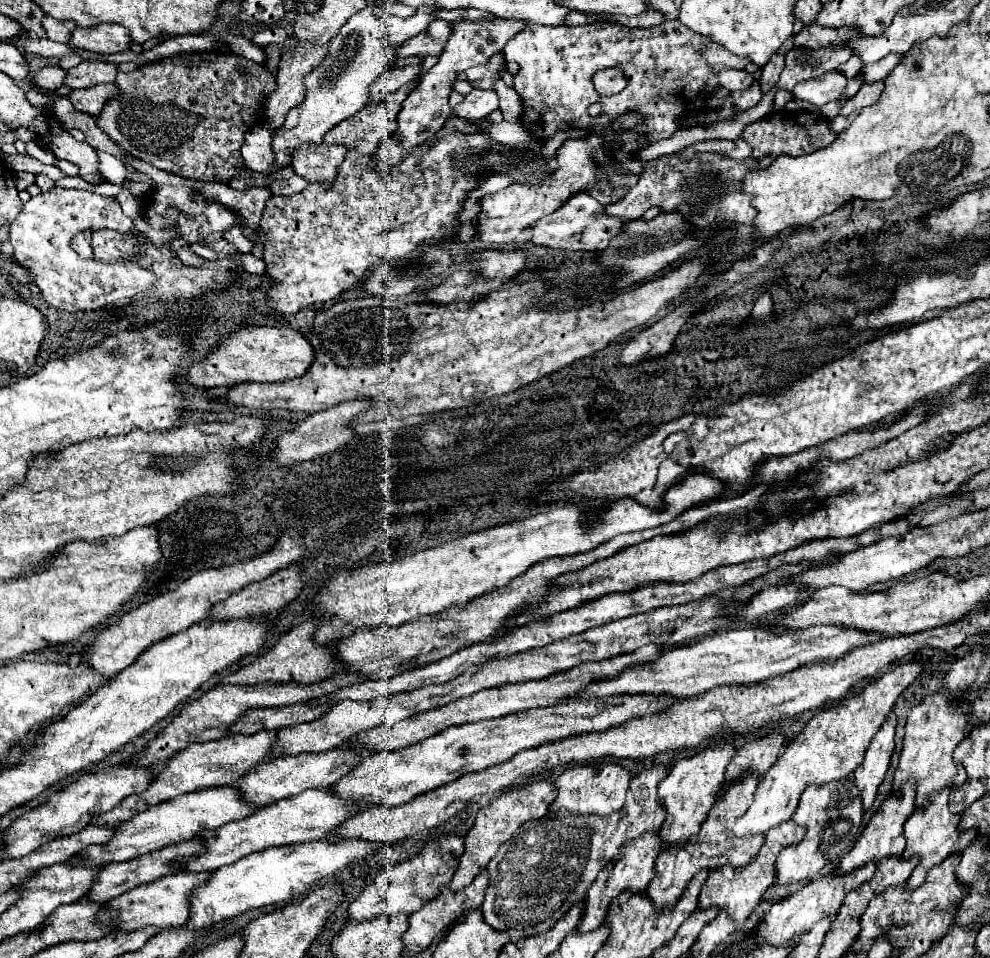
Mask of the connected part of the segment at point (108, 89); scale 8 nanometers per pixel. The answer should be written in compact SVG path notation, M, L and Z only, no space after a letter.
M114 82L112 84L98 84L94 88L74 90L70 94L72 96L70 100L80 110L98 116L98 112L102 112L102 104L106 104L106 100L110 100L110 96L114 96L114 92L118 92L118 88L114 88Z

